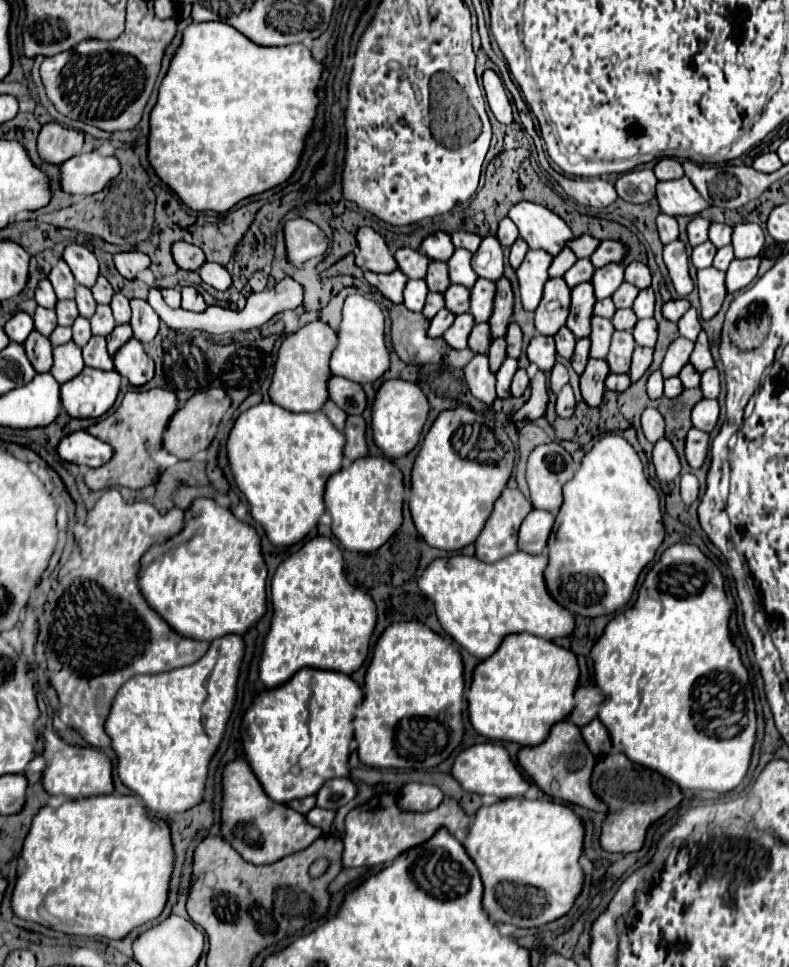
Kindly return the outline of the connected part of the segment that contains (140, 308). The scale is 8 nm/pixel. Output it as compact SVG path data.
M131 299L131 309L133 309L131 327L133 327L135 339L139 339L141 343L147 345L159 333L161 319L159 319L159 315L155 315L153 307L143 299Z

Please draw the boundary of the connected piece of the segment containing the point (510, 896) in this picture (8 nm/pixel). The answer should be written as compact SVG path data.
M503 799L501 803L481 807L475 821L469 827L469 835L463 841L469 857L475 861L483 875L485 895L483 907L497 923L513 923L517 927L541 927L567 915L579 897L585 881L579 859L583 855L585 825L579 815L561 803L553 801L529 801L529 799Z

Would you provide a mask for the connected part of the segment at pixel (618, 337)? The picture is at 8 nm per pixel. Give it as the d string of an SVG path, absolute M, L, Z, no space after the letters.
M615 331L611 339L611 349L607 355L607 363L611 373L629 373L631 355L635 349L635 339L629 331Z

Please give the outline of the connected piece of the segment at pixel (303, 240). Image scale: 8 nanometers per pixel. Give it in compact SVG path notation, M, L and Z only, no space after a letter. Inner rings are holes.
M293 219L285 225L287 255L293 265L301 265L311 257L319 257L327 251L327 235L307 219Z

